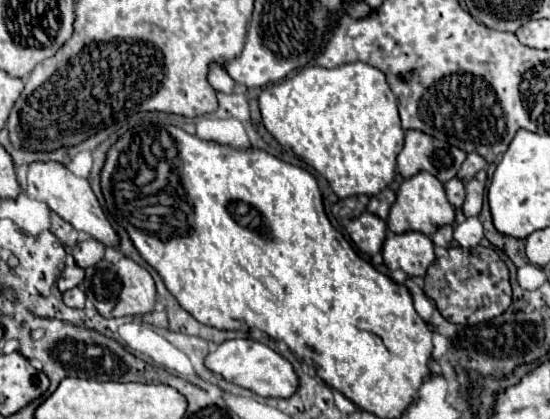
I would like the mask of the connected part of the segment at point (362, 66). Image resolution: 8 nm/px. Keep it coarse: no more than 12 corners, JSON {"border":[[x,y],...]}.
{"border":[[303,67],[263,125],[337,197],[377,195],[405,131],[385,75]]}

